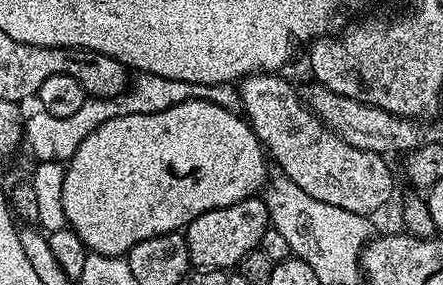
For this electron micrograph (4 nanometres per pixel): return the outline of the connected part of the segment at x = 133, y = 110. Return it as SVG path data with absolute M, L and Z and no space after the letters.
M138 74L136 78L130 82L125 88L125 92L117 95L114 99L95 99L87 97L83 106L76 113L71 113L69 117L54 117L46 111L37 109L35 113L24 120L25 137L24 142L30 147L32 153L39 161L61 161L66 162L74 155L75 150L79 149L79 145L83 145L83 141L95 131L99 129L99 125L103 125L107 121L111 121L120 115L142 115L143 113L159 113L171 109L171 105L179 105L185 99L202 99L203 101L211 101L220 107L226 107L229 111L237 111L241 105L241 92L232 83L216 83L215 85L199 85L191 81L171 81L171 77L155 77L154 75Z

